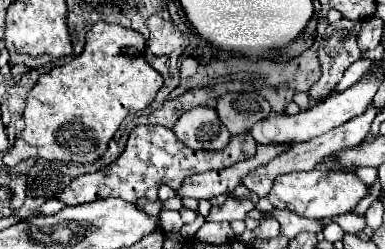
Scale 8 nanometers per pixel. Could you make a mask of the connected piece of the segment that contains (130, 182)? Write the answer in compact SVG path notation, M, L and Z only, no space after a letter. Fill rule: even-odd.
M159 124L135 126L127 138L123 154L115 162L111 162L107 168L99 172L77 176L69 186L65 186L65 190L57 198L67 206L79 206L79 204L95 202L109 196L123 198L125 202L137 202L137 198L141 196L149 200L157 200L159 184L169 184L171 188L175 188L187 176L207 172L207 170L223 170L241 160L247 160L255 155L256 149L257 143L249 132L241 136L231 136L229 144L223 150L213 152L213 150L187 148L183 142L179 142L175 132L165 126L159 126Z

